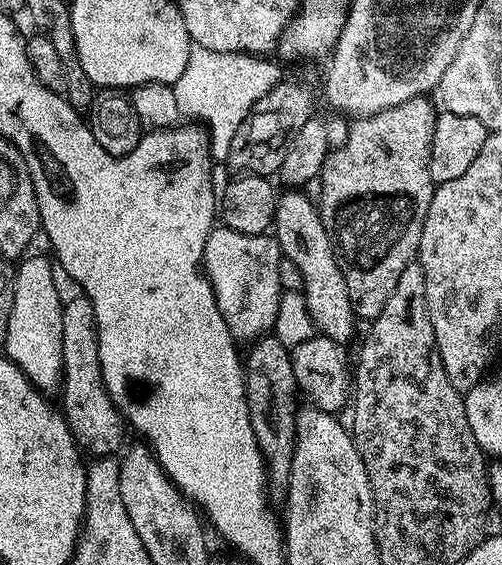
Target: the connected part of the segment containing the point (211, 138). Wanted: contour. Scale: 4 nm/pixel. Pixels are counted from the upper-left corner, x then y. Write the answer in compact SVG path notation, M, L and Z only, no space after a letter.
M193 46L189 53L189 60L186 61L186 67L182 69L182 75L178 81L171 84L174 93L174 101L178 101L178 109L185 120L195 121L203 126L208 132L208 150L212 153L213 160L227 160L230 141L234 141L234 133L238 133L238 125L246 121L246 117L252 114L254 105L274 89L282 78L280 72L281 64L279 62L271 63L271 58L259 57L256 55L246 55L243 51L234 53L218 53L214 49Z

